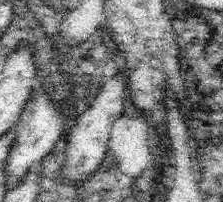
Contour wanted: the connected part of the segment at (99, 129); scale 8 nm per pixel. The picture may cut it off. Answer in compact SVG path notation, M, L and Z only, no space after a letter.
M115 74L108 80L101 90L95 94L95 98L75 120L71 130L67 132L67 142L65 144L65 164L63 177L69 180L70 184L81 184L81 181L89 179L98 170L100 164L107 153L110 141L110 130L113 122L124 113L123 95L127 86L125 74Z

